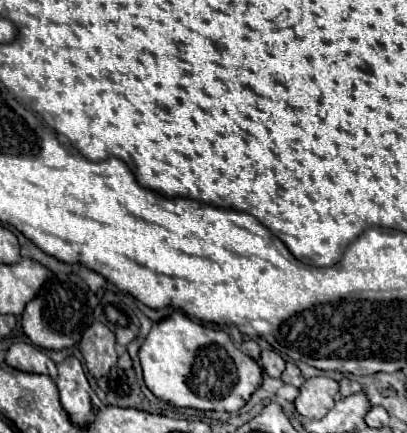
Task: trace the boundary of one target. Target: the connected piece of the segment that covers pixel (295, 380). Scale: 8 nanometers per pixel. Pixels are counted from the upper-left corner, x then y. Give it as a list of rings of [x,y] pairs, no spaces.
[[[287,362],[287,368],[283,370],[281,380],[283,380],[285,384],[289,384],[289,386],[295,386],[295,388],[299,388],[299,386],[305,382],[305,378],[303,378],[301,370],[299,370],[293,362]]]

